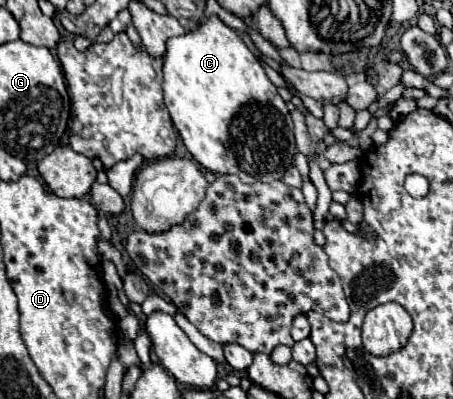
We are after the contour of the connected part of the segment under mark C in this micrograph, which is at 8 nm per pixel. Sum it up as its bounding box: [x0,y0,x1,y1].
[163,17,295,183]

